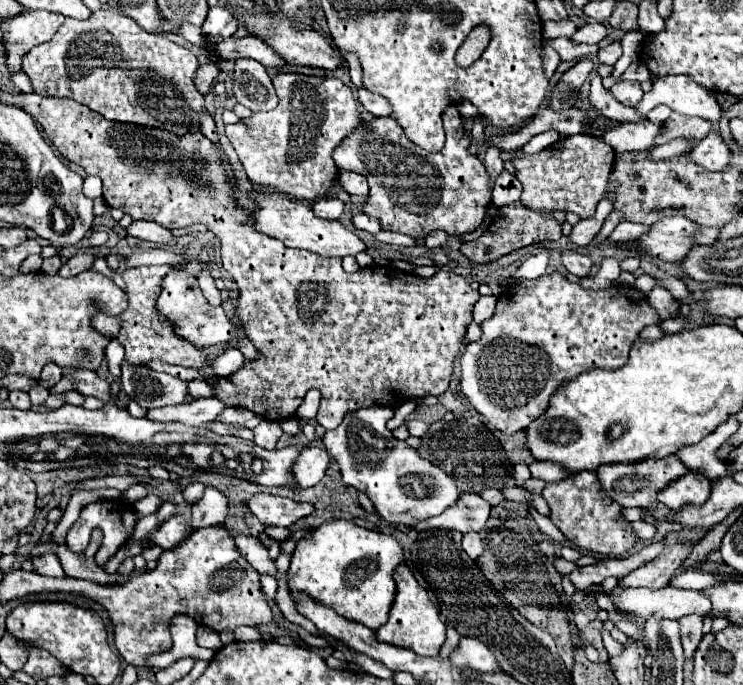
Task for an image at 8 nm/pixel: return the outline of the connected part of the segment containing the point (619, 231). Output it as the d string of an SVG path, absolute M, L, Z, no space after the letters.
M622 221L614 231L612 235L608 237L608 243L610 245L616 245L618 241L630 241L630 239L636 239L636 235L644 235L650 227L646 225L636 225L636 223L626 223Z

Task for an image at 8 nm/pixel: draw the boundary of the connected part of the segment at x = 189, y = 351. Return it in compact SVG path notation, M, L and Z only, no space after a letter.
M150 265L150 267L134 267L134 269L126 269L122 273L124 281L126 281L126 295L128 295L128 309L120 315L122 319L122 329L118 333L118 341L124 345L126 349L126 359L134 365L144 365L152 359L160 359L166 361L170 365L182 365L182 367L202 367L206 355L202 353L202 349L198 347L190 347L188 343L182 343L182 339L178 339L170 327L166 327L166 319L162 319L156 311L154 311L154 299L158 299L158 291L162 285L164 275L170 269L184 269L184 267L172 267L172 265Z

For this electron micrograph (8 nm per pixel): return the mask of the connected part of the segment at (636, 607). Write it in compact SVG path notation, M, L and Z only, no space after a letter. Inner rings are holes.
M616 587L606 593L618 611L634 617L656 619L680 619L684 615L708 615L710 599L702 591L688 591L676 587L662 589L622 589Z

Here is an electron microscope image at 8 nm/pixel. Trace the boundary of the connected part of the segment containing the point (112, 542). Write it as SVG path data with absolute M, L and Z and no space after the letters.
M98 501L98 503L90 503L82 509L78 521L70 527L68 535L66 535L66 545L70 551L74 553L80 553L88 547L90 543L90 535L94 529L100 529L104 533L104 539L100 543L100 549L96 553L96 563L102 567L122 545L124 541L134 533L134 525L136 525L136 515L134 515L134 509L126 503L112 503L112 501Z

